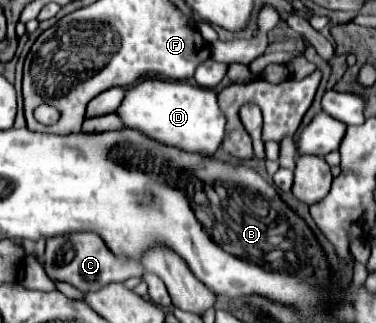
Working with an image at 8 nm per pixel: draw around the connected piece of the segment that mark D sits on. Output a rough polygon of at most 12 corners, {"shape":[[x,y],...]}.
{"shape":[[145,79],[117,109],[125,127],[215,153],[227,119],[205,87]]}

